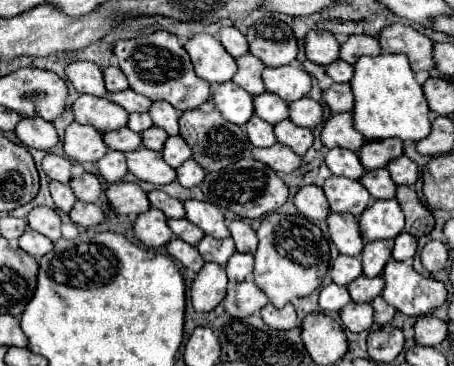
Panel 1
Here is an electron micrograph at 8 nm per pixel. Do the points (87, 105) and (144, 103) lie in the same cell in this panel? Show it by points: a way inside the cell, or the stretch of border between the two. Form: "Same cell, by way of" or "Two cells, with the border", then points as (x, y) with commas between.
Two cells, with the border (105, 97), (106, 99), (113, 101), (115, 104), (122, 106), (129, 113)

